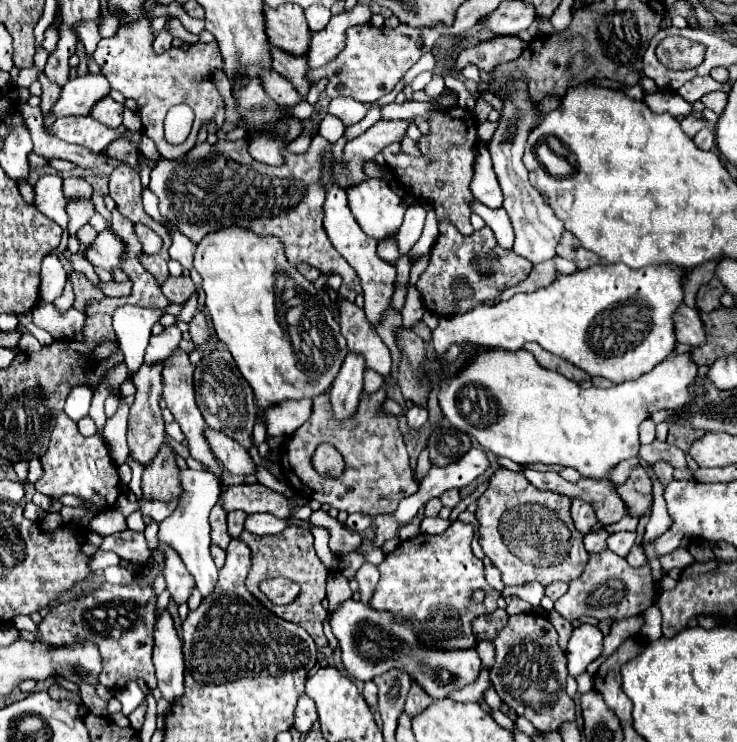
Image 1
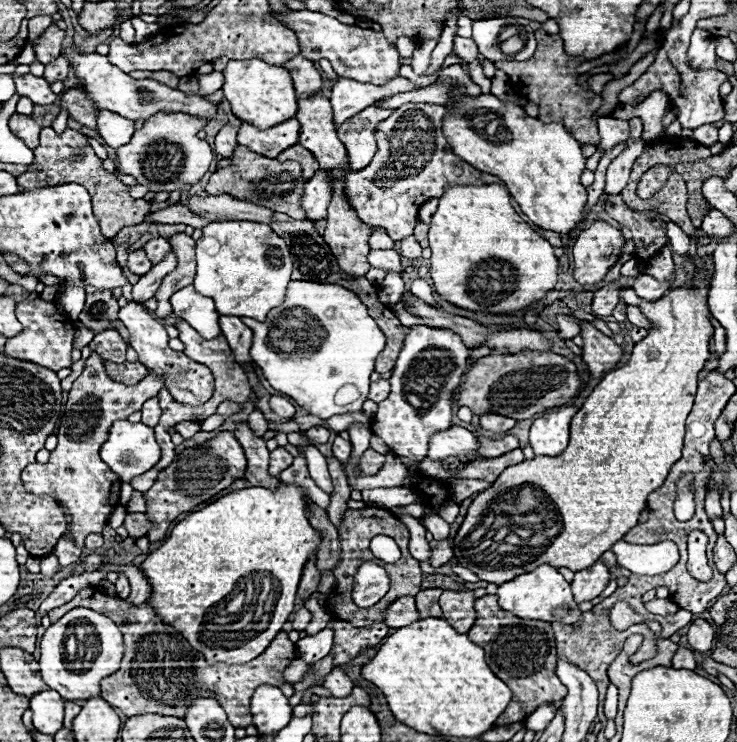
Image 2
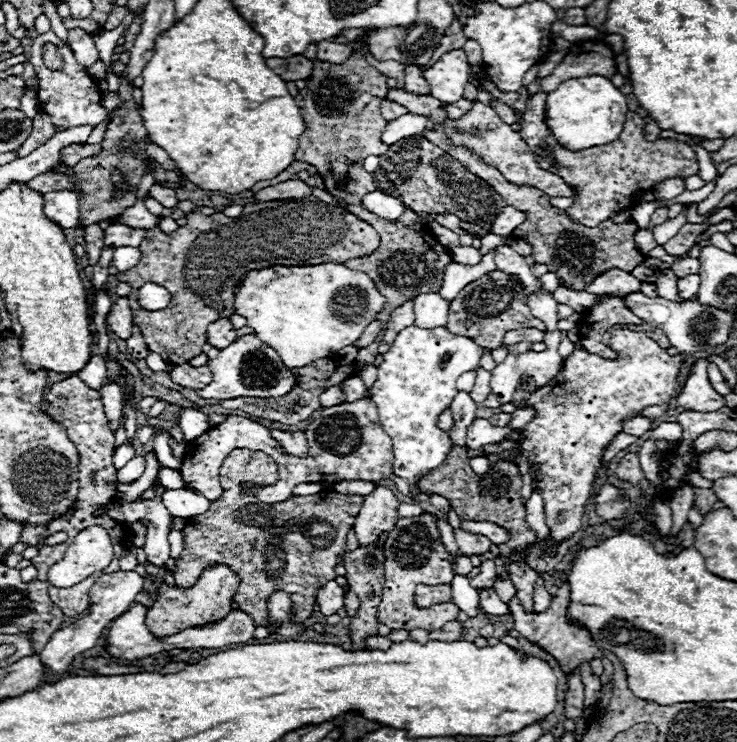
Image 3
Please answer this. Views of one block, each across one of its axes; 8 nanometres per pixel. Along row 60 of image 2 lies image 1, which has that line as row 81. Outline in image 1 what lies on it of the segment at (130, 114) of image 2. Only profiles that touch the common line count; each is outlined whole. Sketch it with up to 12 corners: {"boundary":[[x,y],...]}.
{"boundary":[[102,74],[68,80],[54,116],[88,116],[110,94]]}

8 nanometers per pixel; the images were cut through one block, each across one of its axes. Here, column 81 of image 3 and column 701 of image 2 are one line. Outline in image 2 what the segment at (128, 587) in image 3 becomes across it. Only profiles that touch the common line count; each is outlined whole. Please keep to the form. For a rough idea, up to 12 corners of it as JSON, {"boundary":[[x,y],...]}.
{"boundary":[[696,618],[688,642],[698,652],[712,650],[712,626]]}

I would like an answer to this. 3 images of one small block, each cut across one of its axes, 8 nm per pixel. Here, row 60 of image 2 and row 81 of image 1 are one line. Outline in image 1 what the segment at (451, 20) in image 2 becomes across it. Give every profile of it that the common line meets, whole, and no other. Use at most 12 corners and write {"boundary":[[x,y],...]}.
{"boundary":[[440,74],[424,86],[424,92],[434,98],[444,90]]}

